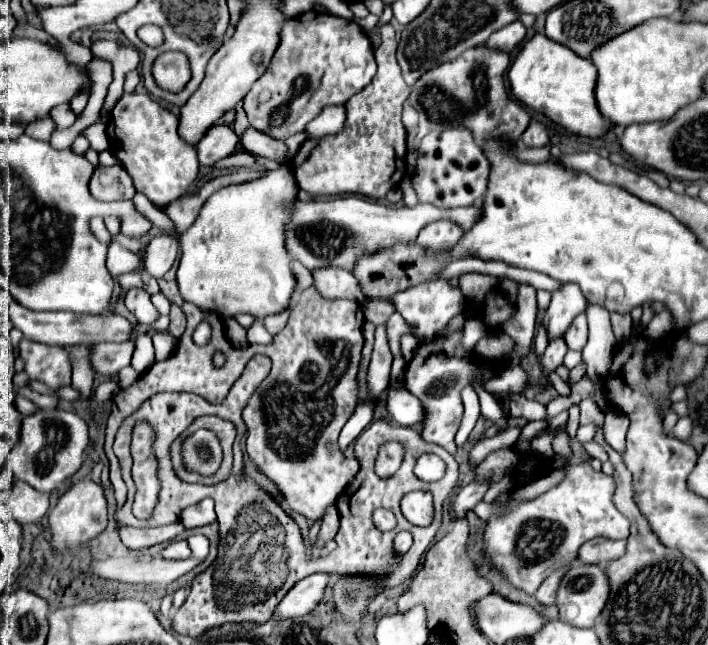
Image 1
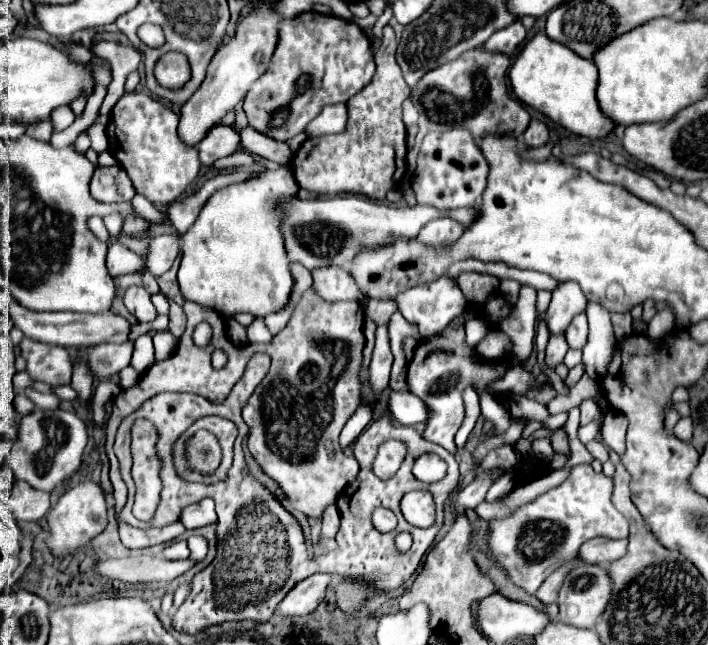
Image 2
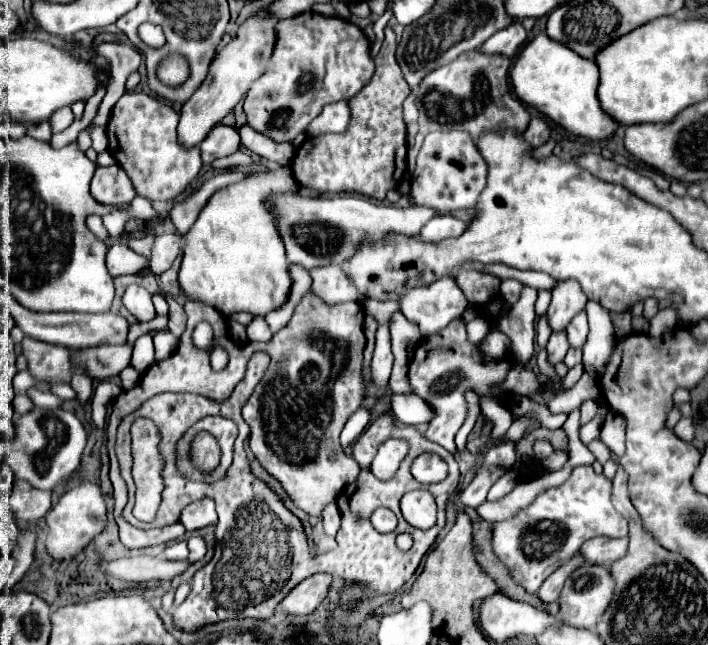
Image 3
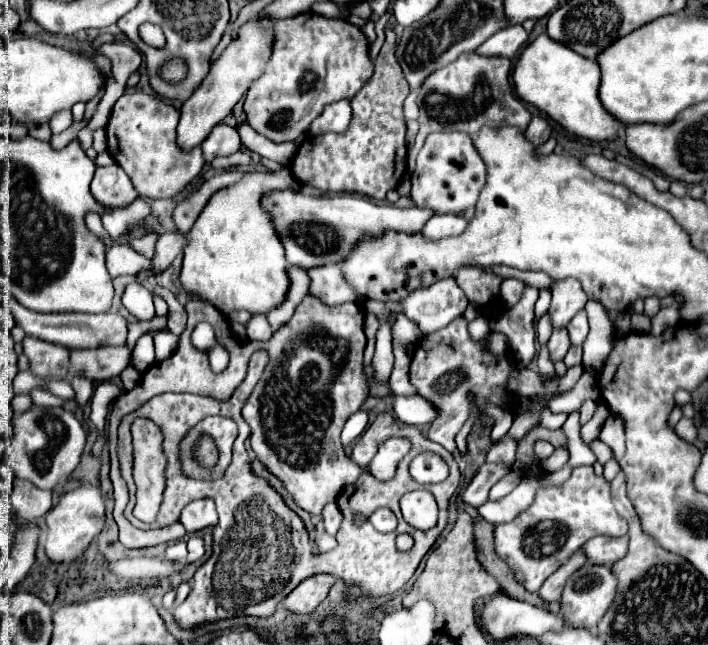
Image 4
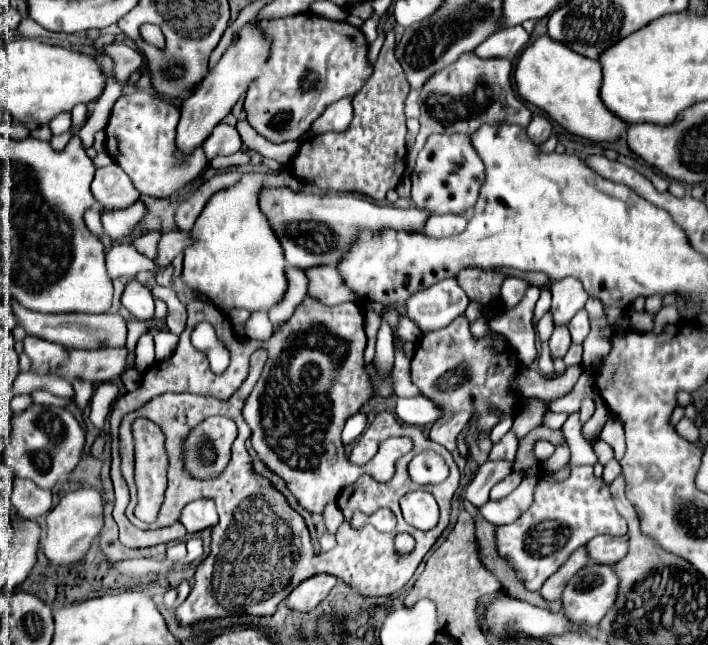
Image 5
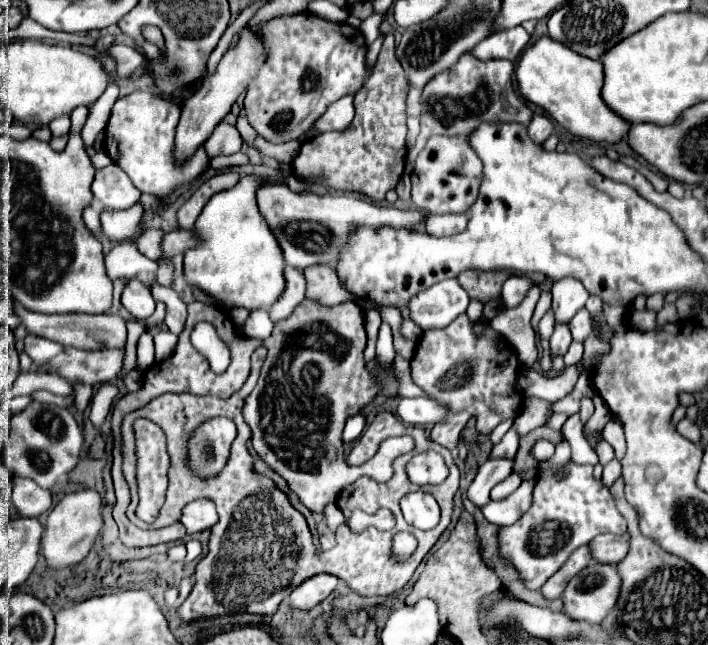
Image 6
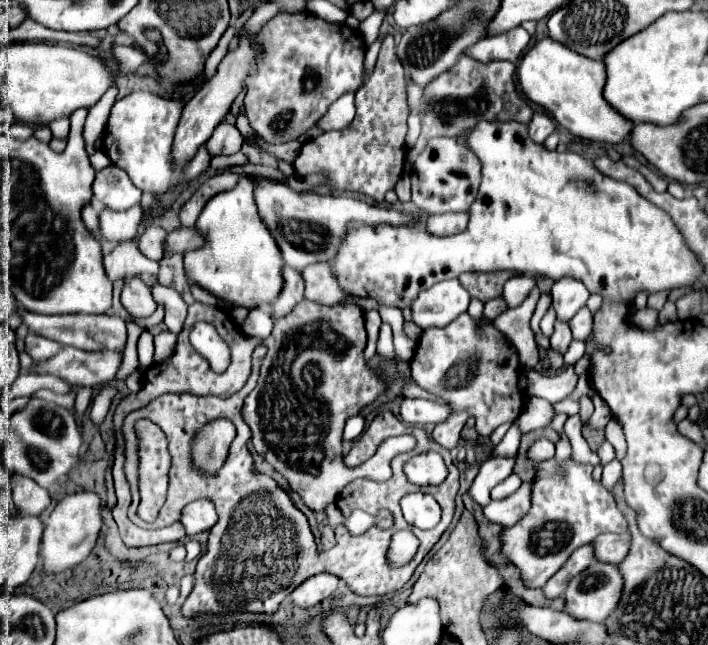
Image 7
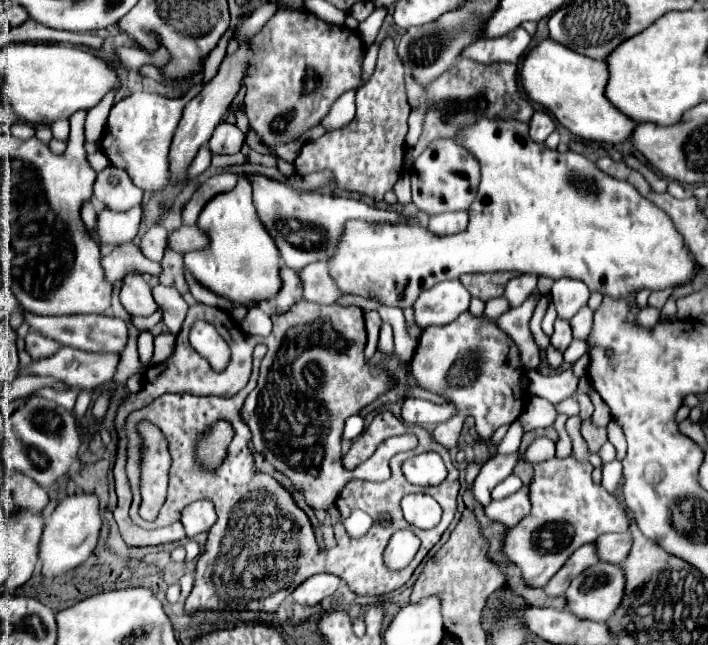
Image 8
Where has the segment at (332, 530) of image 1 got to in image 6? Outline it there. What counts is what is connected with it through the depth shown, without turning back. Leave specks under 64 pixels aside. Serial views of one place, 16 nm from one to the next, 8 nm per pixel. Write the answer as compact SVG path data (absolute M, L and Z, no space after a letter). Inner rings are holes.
M328 504L328 506L324 508L324 518L326 518L326 526L328 526L332 532L344 522L344 516L342 516L342 512L340 512L340 508L338 508L336 504Z

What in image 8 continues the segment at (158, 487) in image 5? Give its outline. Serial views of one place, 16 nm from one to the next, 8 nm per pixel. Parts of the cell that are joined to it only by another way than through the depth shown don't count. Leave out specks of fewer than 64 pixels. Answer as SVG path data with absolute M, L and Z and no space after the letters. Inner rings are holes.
M142 420L138 422L138 434L142 438L142 462L140 462L140 516L154 522L164 500L168 486L170 454L166 448L166 438L160 428Z

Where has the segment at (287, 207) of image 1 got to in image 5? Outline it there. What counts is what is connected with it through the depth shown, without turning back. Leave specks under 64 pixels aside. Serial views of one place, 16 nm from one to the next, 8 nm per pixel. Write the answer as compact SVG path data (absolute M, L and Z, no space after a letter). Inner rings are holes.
M286 168L276 174L244 174L238 184L216 192L208 200L190 230L190 246L184 250L182 282L192 294L200 294L216 308L222 308L224 314L234 308L268 312L284 298L288 288L284 250L268 226L268 218L260 212L258 196L264 188L290 188L290 180L292 174Z

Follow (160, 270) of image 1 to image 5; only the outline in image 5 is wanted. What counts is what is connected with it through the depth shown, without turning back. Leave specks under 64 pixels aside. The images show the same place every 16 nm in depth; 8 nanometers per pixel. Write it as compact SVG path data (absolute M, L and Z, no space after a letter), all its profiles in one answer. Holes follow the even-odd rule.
M170 232L170 234L162 234L162 238L158 240L158 254L154 258L156 268L166 268L170 266L170 262L176 258L176 254L180 254L186 246L188 246L188 234L186 232Z

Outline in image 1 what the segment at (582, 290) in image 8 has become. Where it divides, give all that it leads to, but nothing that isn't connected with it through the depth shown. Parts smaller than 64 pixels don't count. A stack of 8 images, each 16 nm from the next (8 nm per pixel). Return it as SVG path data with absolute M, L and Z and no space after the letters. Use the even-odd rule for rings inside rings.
M562 284L562 288L552 294L552 302L542 318L542 326L548 332L548 340L562 336L570 328L572 320L584 310L586 298L582 296L580 288L576 284Z

